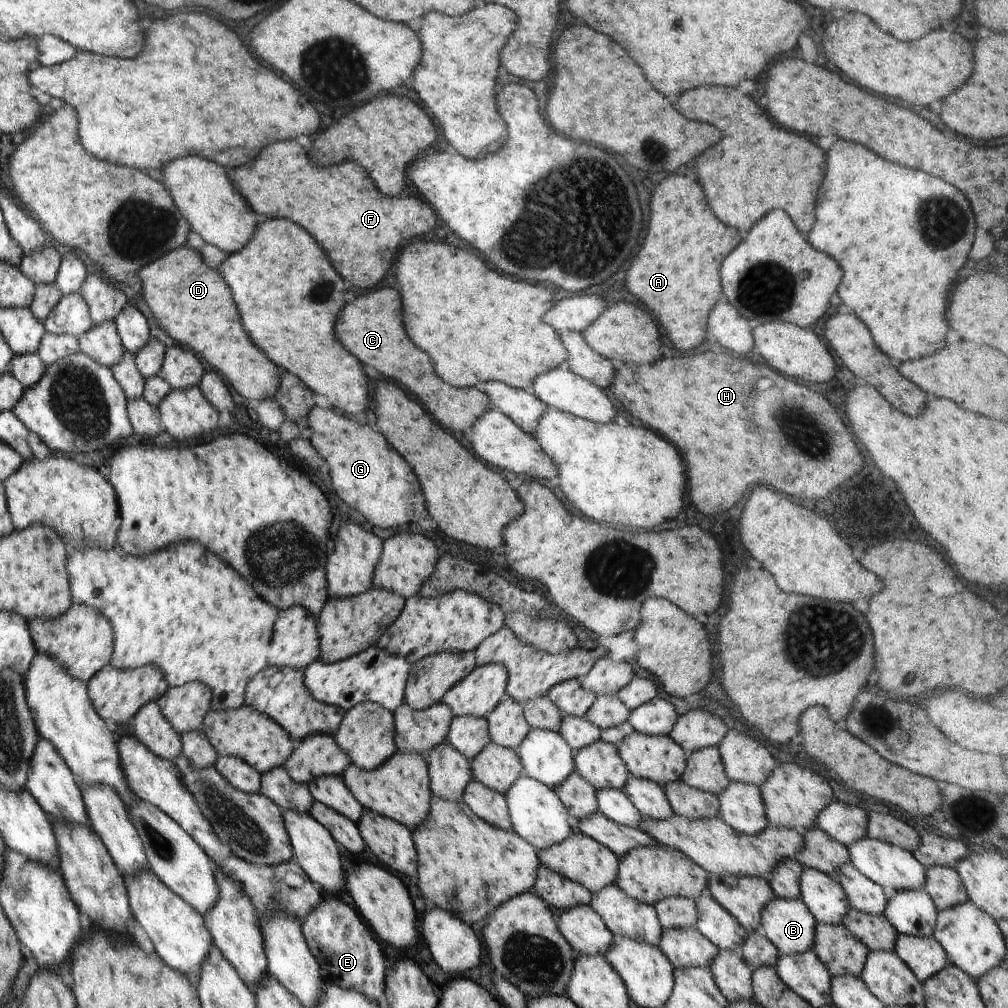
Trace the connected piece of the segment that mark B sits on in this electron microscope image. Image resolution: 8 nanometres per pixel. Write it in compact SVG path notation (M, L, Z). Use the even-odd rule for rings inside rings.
M773 895L764 906L759 931L784 954L804 954L812 950L817 920L800 898Z

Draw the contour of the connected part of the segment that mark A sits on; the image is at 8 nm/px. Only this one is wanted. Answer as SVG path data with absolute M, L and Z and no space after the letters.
M666 176L654 186L652 200L650 200L650 218L644 234L644 244L638 250L636 260L630 264L626 272L626 286L628 290L648 308L654 312L660 326L666 330L670 342L686 352L698 346L704 340L706 330L706 314L714 306L720 294L720 276L718 266L720 260L740 242L740 236L734 228L726 228L718 220L714 220L700 184L686 176Z

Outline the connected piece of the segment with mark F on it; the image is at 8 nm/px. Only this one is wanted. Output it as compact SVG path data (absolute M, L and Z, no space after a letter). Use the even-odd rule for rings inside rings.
M272 142L266 148L262 148L254 160L238 168L228 169L228 172L228 178L234 184L234 188L246 198L249 208L252 208L258 217L288 218L294 224L302 226L320 244L332 268L342 279L348 280L352 289L356 291L366 292L372 289L370 286L376 286L392 266L396 248L400 248L402 242L408 240L410 236L428 232L436 222L428 204L412 196L396 198L396 196L380 194L372 184L372 180L368 180L364 168L360 168L356 162L342 162L324 168L312 166L306 160L306 152L296 142Z

